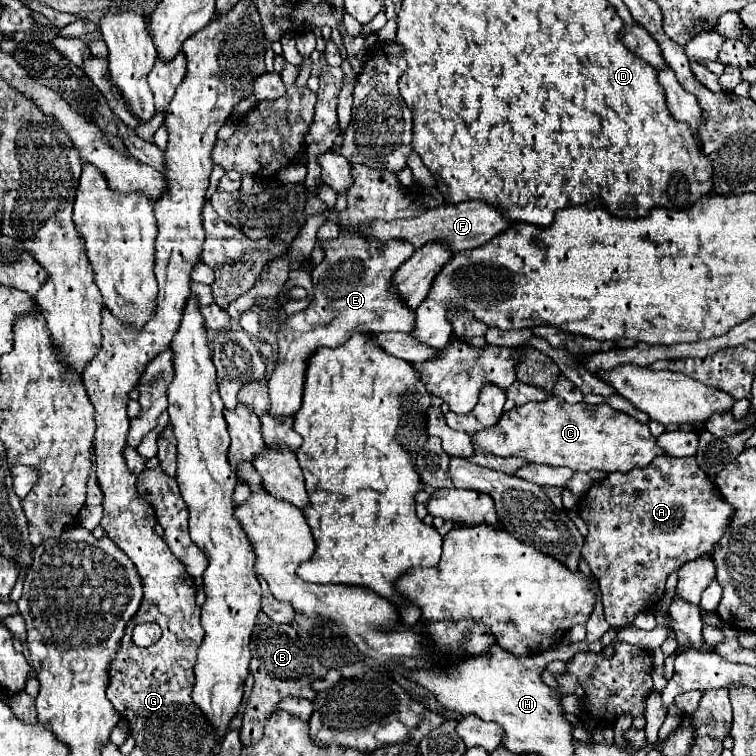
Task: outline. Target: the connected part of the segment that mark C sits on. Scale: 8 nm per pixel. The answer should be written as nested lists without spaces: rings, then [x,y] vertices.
[[[555,396],[543,402],[515,406],[509,412],[503,412],[497,424],[475,432],[471,438],[473,446],[495,456],[521,456],[531,464],[567,466],[575,472],[589,472],[593,468],[605,472],[629,472],[647,466],[655,456],[663,454],[655,444],[649,426],[637,422],[633,416],[611,408],[609,404],[567,404]]]

